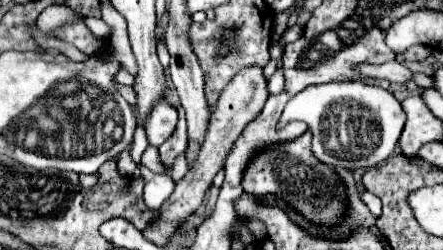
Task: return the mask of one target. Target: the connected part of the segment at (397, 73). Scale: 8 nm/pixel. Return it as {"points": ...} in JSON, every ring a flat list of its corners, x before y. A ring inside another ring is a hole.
{"points":[[397,61,391,63,383,63,383,65,369,65,369,63,361,63,355,65,355,71,363,77,363,79,387,79,387,81,397,81,397,83,405,83,411,77,411,71,407,67,403,67]]}

